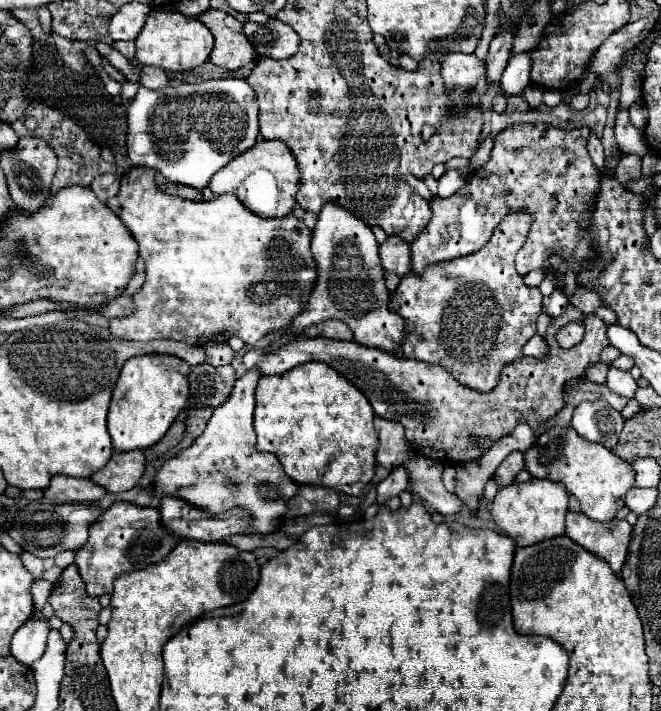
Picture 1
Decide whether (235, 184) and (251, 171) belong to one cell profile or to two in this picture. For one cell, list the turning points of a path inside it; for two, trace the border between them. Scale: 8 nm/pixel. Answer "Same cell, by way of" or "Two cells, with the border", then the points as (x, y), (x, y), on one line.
Same cell, by way of (235, 183)

